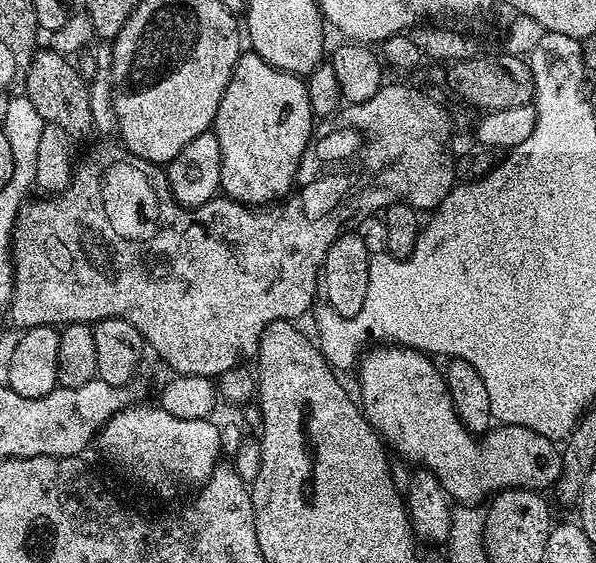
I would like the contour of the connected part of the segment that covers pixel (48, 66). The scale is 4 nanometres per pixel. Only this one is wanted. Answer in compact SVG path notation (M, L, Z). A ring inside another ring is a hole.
M53 50L35 51L34 60L30 69L26 71L24 81L24 94L31 100L32 106L40 112L40 118L45 123L64 126L72 138L86 136L95 131L92 118L92 102L90 101L90 89L88 80L85 80L61 52Z

